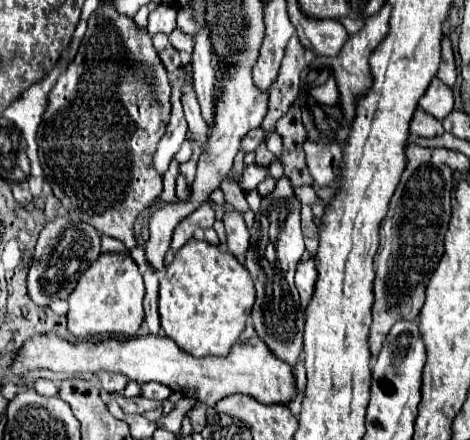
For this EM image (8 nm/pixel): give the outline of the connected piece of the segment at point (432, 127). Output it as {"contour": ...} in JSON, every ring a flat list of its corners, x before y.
{"contour":[[417,109,411,119,411,133,417,137,441,137,445,129,435,117,425,113,423,109]]}

